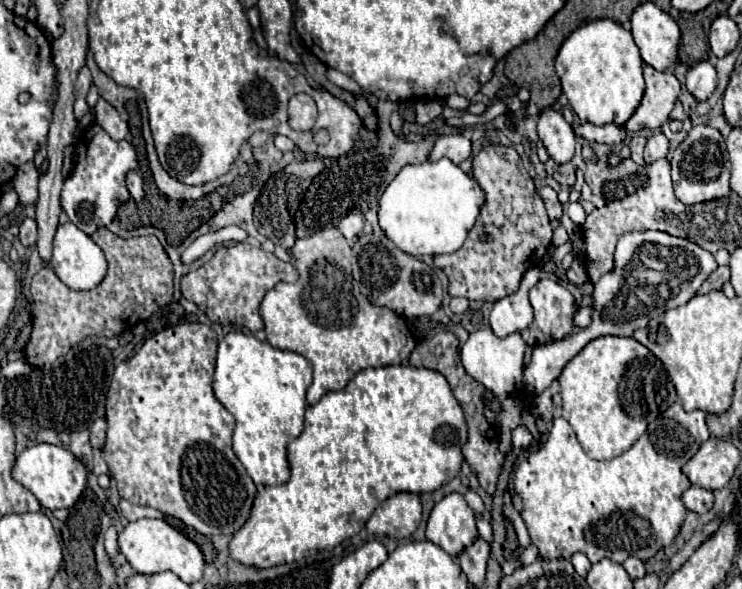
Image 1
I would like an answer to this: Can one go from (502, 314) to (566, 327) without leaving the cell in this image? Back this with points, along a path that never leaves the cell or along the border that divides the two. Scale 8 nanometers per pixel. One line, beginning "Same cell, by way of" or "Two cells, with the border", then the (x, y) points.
Two cells, with the border (529, 330), (531, 325), (534, 324), (533, 308), (529, 299), (529, 291), (532, 286), (535, 286), (539, 282), (540, 278)

